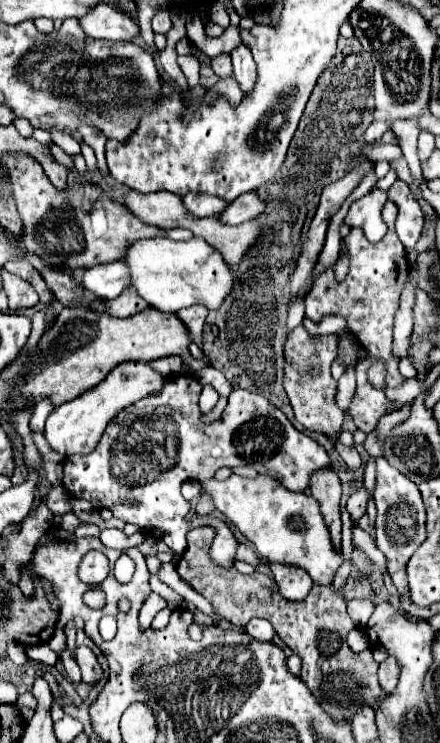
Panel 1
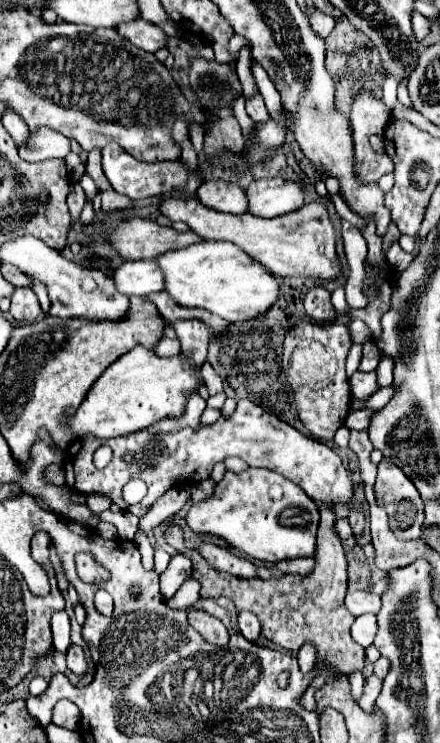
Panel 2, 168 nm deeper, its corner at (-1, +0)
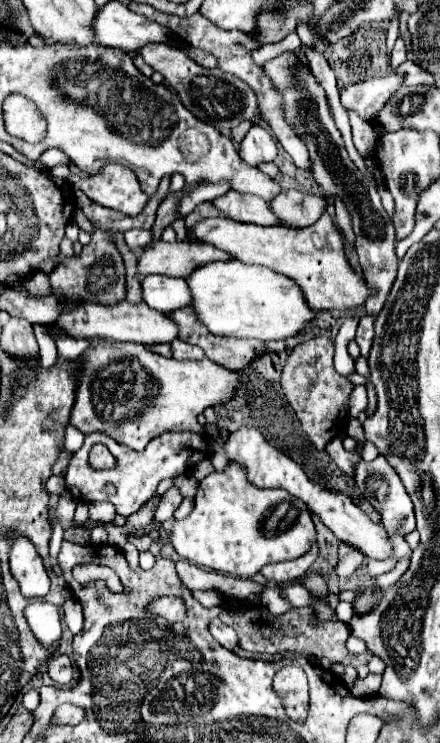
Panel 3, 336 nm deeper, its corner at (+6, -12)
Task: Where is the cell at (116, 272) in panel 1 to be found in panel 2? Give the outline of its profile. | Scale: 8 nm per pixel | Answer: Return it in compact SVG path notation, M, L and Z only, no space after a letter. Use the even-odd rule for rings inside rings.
M155 260L125 262L115 268L115 286L127 296L147 296L165 290L165 274Z

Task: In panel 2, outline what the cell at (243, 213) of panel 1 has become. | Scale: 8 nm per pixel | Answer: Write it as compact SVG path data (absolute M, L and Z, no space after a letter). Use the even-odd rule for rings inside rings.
M285 178L255 180L247 188L247 196L251 200L249 212L263 218L283 216L305 204L305 188Z

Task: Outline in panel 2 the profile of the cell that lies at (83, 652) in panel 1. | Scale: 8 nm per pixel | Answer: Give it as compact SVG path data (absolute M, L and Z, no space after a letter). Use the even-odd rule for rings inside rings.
M69 646L69 650L67 650L67 668L73 674L79 674L79 676L83 676L87 672L87 662L85 662L81 646Z

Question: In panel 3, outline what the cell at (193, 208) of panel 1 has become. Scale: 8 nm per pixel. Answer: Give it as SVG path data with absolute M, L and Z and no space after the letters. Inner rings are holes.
M236 190L226 192L220 198L210 200L214 208L218 208L224 216L236 220L236 222L248 222L258 226L276 226L278 218L268 208L268 202L260 196L252 194L240 194Z

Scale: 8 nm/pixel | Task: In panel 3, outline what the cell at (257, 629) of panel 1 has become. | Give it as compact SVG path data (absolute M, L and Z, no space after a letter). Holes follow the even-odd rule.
M218 618L210 622L210 632L212 632L212 636L214 636L224 648L228 648L228 650L236 650L236 648L240 646L240 644L238 644L236 630L230 628L230 626L226 626L226 624L222 624Z

